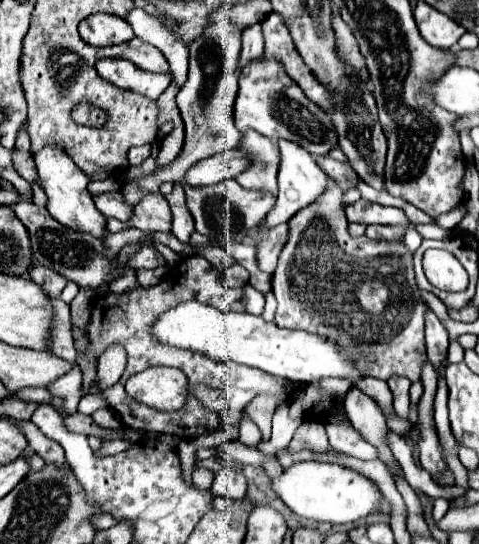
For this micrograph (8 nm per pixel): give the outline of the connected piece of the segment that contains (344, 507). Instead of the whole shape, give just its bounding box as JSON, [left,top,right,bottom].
[271,460,383,524]

